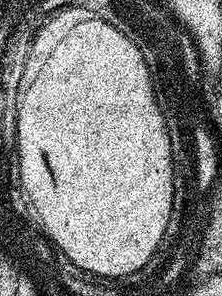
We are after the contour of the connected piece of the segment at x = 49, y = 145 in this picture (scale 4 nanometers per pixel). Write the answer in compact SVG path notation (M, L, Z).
M84 22L84 26L76 26L76 30L72 30L72 34L68 34L68 38L60 42L60 46L56 46L56 54L48 58L48 66L44 66L44 70L40 70L36 78L32 78L32 86L28 86L28 94L24 94L24 106L17 106L17 156L24 194L33 208L39 225L53 246L60 242L60 250L78 268L99 279L121 280L138 272L154 256L170 223L174 204L174 168L171 160L170 136L142 52L130 37L124 36L113 24Z

